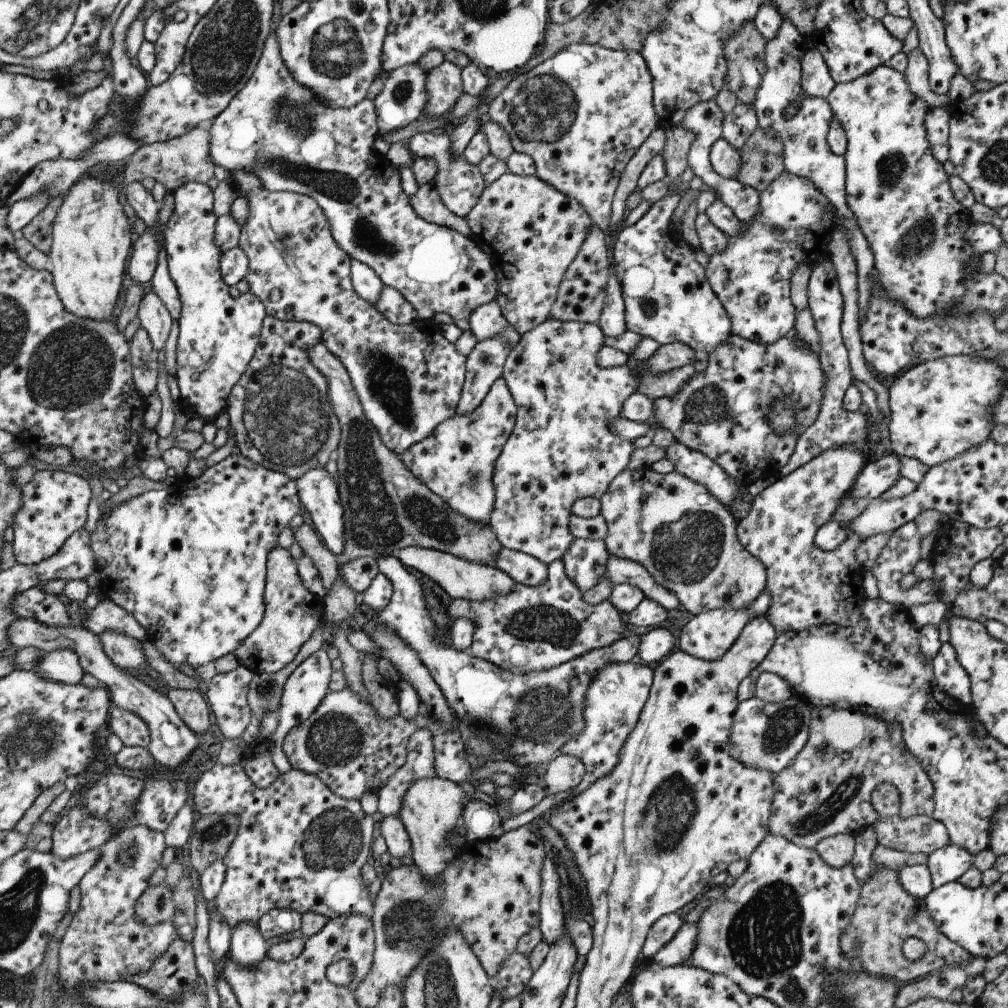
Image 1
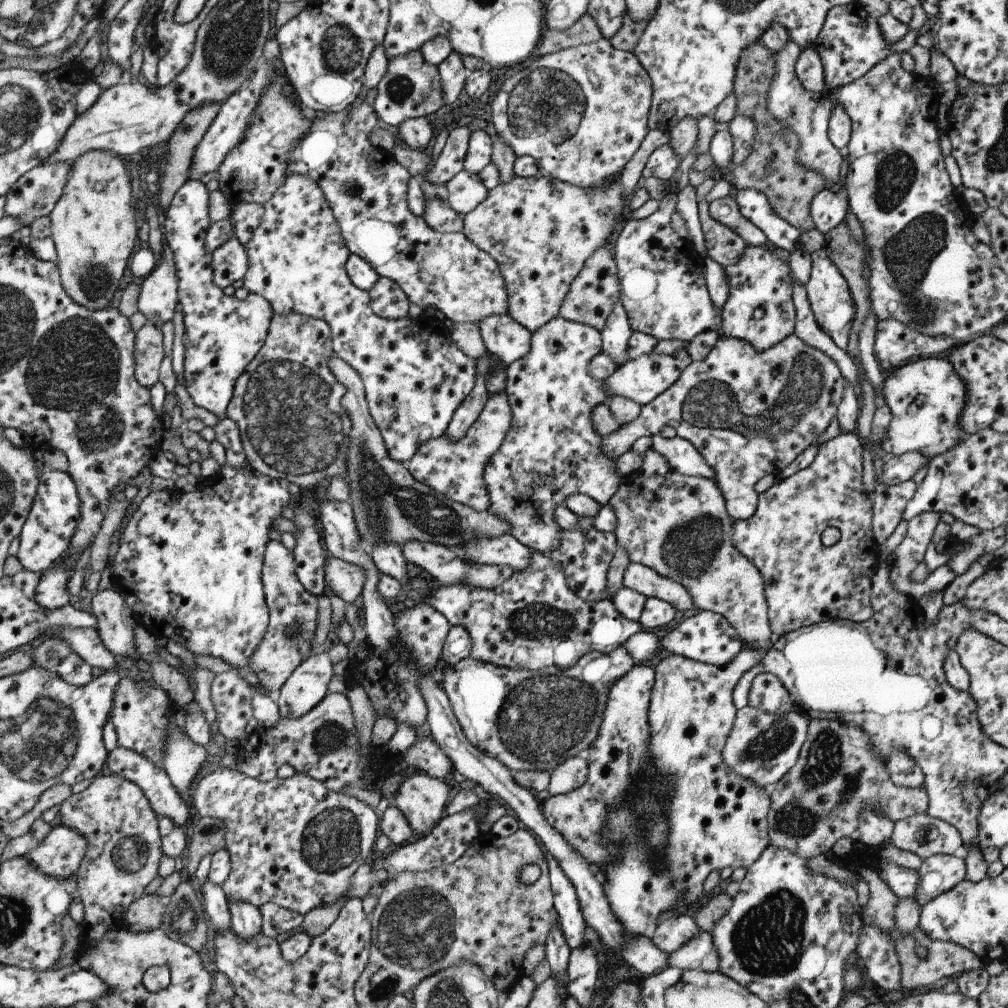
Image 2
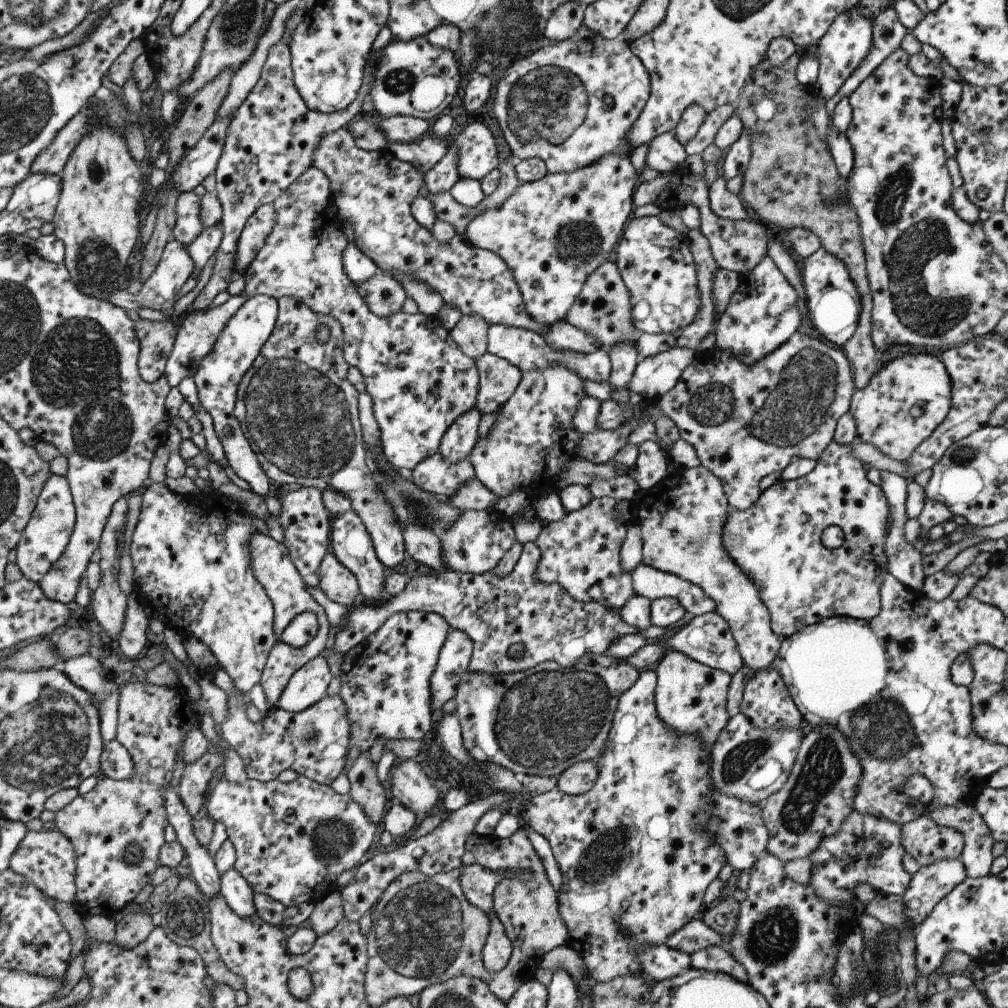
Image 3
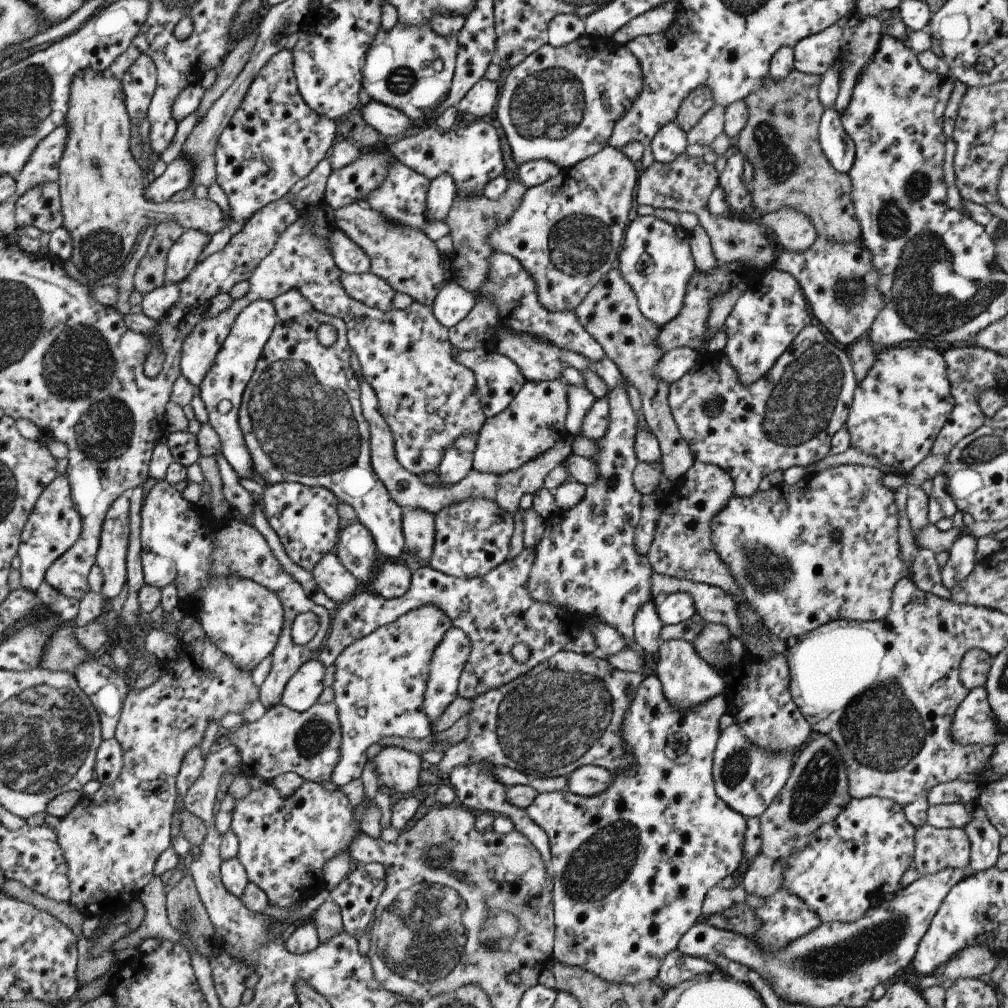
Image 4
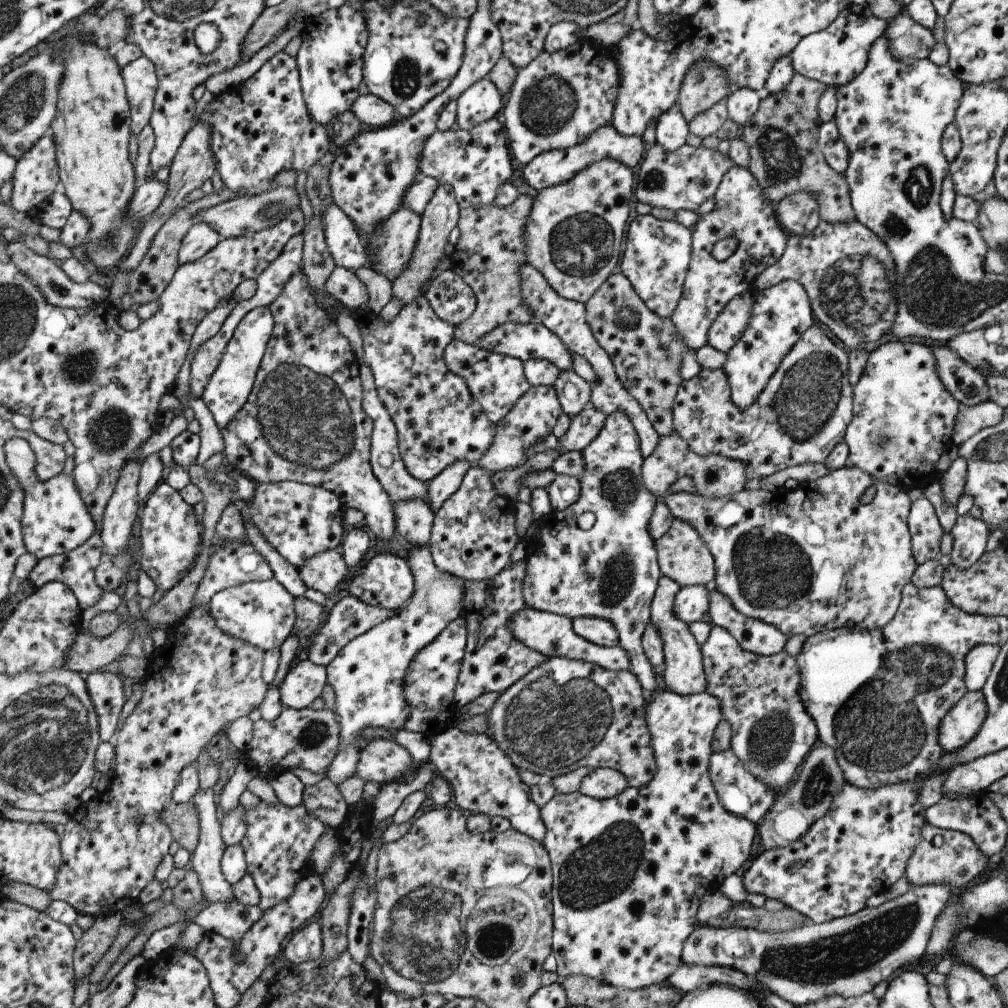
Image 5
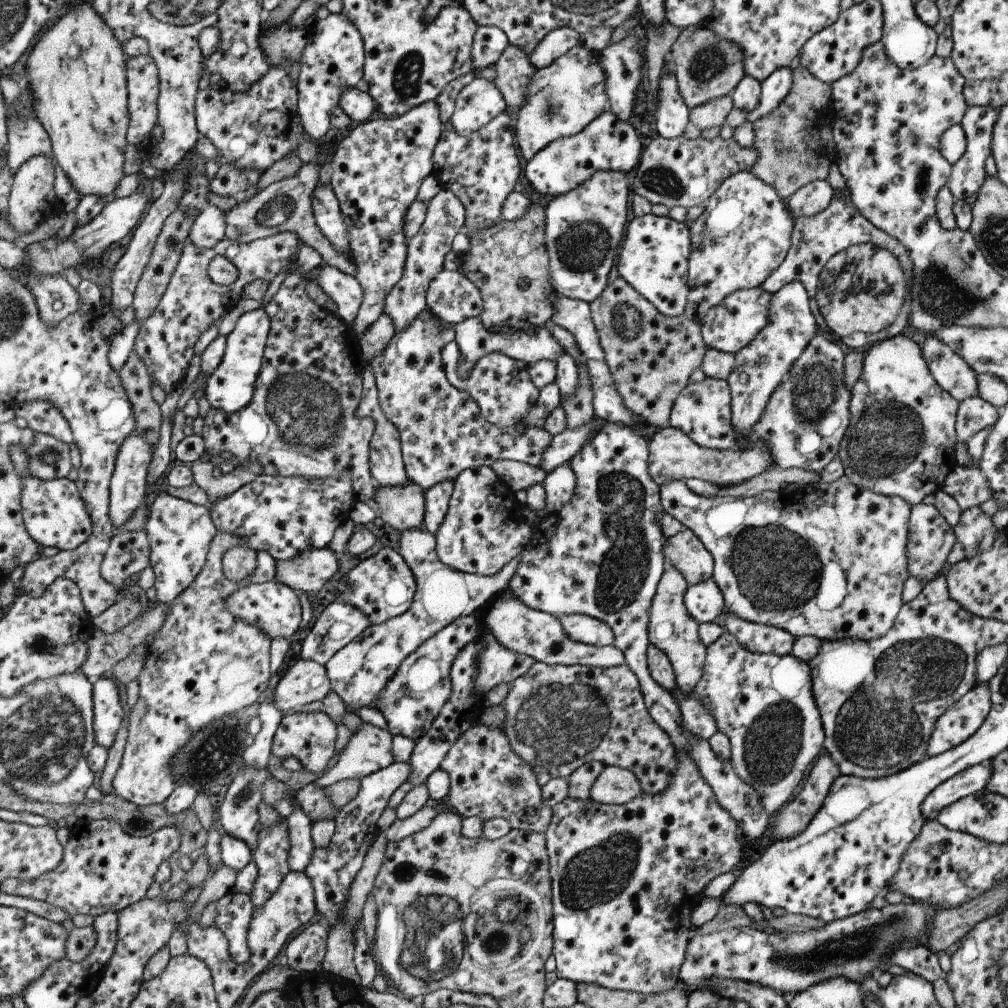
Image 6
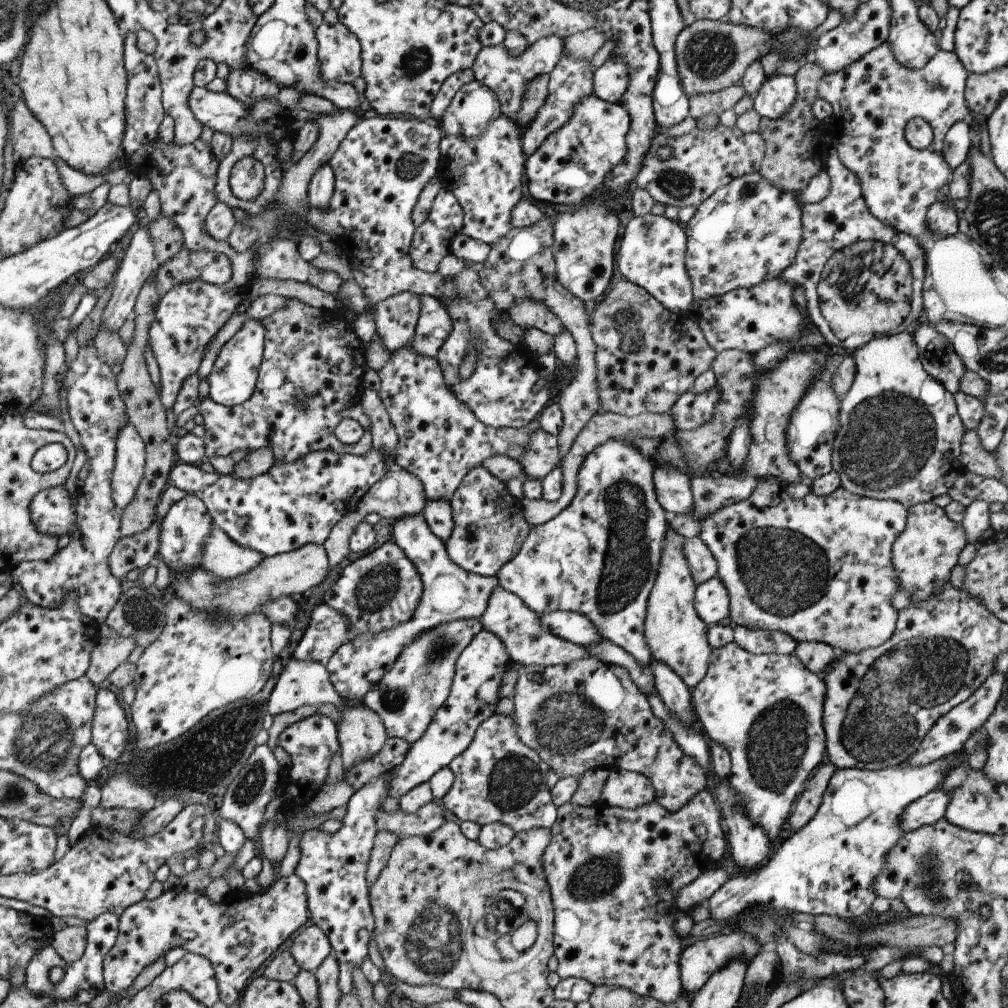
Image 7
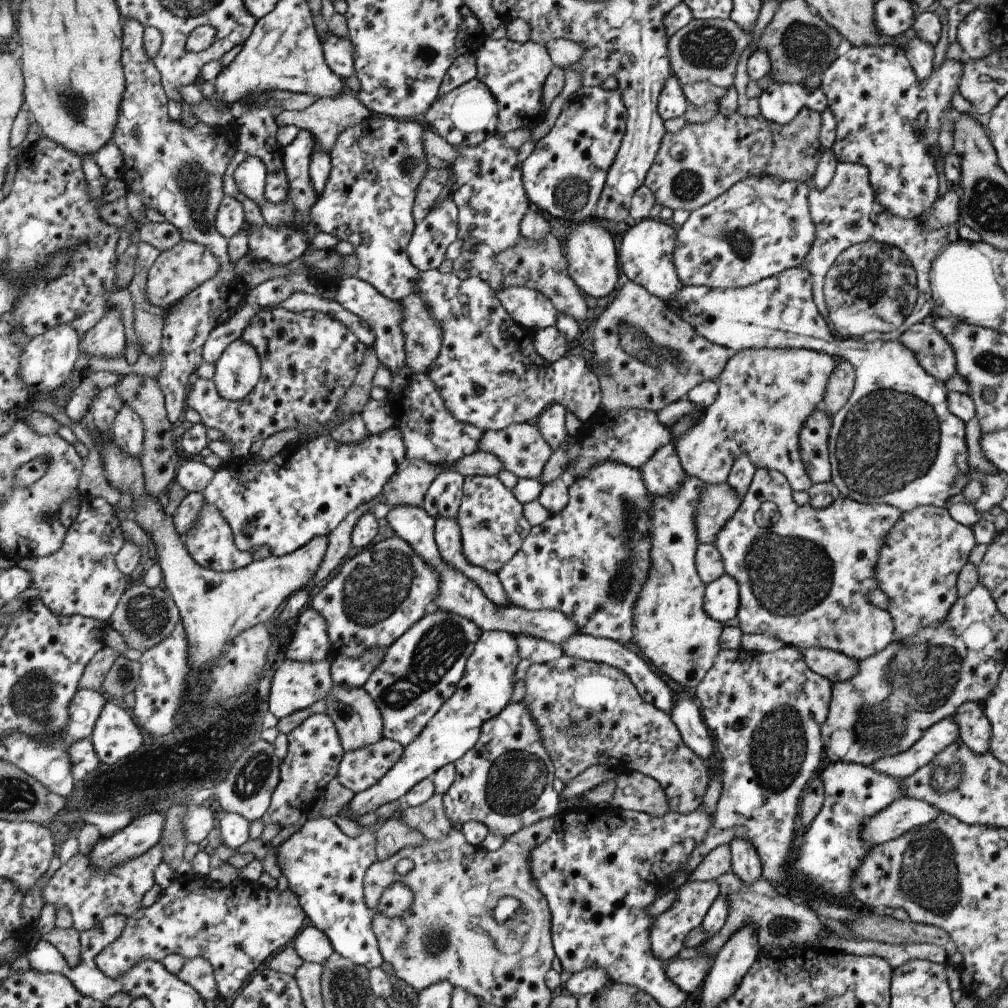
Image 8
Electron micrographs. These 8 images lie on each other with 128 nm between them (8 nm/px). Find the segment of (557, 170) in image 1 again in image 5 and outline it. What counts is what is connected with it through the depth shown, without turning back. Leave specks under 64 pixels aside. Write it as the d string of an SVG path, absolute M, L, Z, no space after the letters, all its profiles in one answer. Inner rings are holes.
M582 36L557 52L541 51L529 64L517 70L510 91L507 96L503 96L503 126L507 132L511 154L520 166L524 166L538 154L555 149L563 151L578 145L590 132L612 119L618 84L618 66L610 57L609 47L599 46Z

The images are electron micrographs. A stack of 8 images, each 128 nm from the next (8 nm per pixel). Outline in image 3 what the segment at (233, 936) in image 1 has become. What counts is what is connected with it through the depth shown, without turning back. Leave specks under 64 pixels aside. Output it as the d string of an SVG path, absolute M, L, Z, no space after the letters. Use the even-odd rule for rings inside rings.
M233 867L219 875L220 889L227 906L241 918L255 915L252 901L252 890L247 881Z

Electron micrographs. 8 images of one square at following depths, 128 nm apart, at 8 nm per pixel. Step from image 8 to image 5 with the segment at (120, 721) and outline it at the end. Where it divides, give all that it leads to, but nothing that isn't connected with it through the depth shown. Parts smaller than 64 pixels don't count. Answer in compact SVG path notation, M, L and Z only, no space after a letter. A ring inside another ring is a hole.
M90 672L88 675L84 676L85 686L91 699L93 708L97 715L98 722L98 737L101 743L109 740L111 735L116 732L117 718L126 700L126 694L123 694L123 688L125 686L125 681L116 674L110 672Z

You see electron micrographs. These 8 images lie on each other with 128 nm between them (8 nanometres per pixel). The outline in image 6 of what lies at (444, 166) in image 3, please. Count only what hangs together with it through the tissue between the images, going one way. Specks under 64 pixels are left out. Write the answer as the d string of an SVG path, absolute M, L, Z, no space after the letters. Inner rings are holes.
M441 189L428 200L419 230L406 242L406 259L400 279L384 298L382 312L391 320L394 332L406 329L410 322L426 309L426 288L442 269L445 254L450 251L452 238L464 228L464 208L461 201L447 189Z

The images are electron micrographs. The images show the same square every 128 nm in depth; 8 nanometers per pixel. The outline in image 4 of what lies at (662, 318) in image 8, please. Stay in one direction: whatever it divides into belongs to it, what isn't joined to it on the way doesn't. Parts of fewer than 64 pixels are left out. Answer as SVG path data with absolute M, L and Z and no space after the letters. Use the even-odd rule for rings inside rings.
M615 268L603 274L603 278L591 288L590 292L587 292L583 301L573 308L573 314L581 328L601 346L604 357L609 358L617 366L622 377L639 392L641 411L647 429L657 440L660 450L659 462L662 478L674 481L683 477L694 461L687 444L679 435L668 408L668 386L663 380L653 376L653 368L664 354L655 344L655 338L657 338L660 328L655 328L655 324L651 326L641 316L635 294Z

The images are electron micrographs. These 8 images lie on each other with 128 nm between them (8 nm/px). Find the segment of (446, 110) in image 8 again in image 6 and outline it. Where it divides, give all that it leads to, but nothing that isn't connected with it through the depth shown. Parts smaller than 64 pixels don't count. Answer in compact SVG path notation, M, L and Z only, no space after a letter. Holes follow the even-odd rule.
M474 77L455 97L448 127L460 135L475 132L505 110L506 104L495 85Z

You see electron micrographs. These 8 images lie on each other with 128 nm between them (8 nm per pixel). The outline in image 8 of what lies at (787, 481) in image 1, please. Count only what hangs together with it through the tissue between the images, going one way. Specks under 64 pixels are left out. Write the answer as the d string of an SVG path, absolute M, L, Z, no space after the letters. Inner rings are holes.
M672 443L660 446L639 470L647 492L653 497L678 491L685 475ZM756 468L747 492L740 500L737 510L716 534L713 546L721 555L724 572L737 581L739 595L739 604L735 616L737 618L737 626L745 634L768 634L780 640L784 645L792 646L799 650L809 647L829 649L830 651L844 654L846 657L855 659L856 661L863 660L868 656L881 652L881 650L893 641L893 621L886 610L878 609L876 606L869 604L869 601L866 599L866 594L876 587L874 566L878 560L879 547L882 547L882 542L886 538L887 531L899 520L902 512L891 505L866 505L865 503L858 503L850 498L841 496L838 496L827 508L815 510L811 508L809 503L803 506L797 506L791 499L791 492L792 490L788 485L787 479L780 472L766 468ZM763 504L771 506L771 510L767 510L767 516L769 518L765 518L765 512L761 514L763 518L761 518L761 526L759 526L757 524L759 510L761 508L767 508ZM773 510L779 511L779 518L771 522Z

